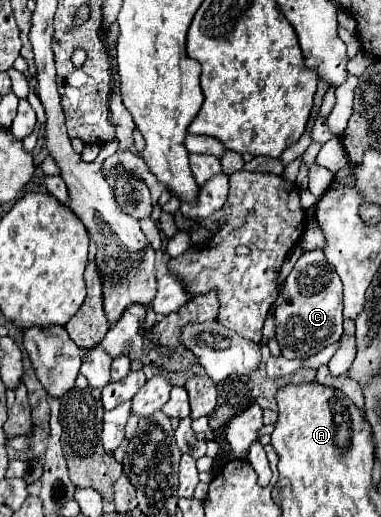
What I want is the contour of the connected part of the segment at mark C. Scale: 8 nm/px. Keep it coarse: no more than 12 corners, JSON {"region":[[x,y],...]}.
{"region":[[320,248],[276,298],[282,356],[306,360],[342,336],[342,284]]}

